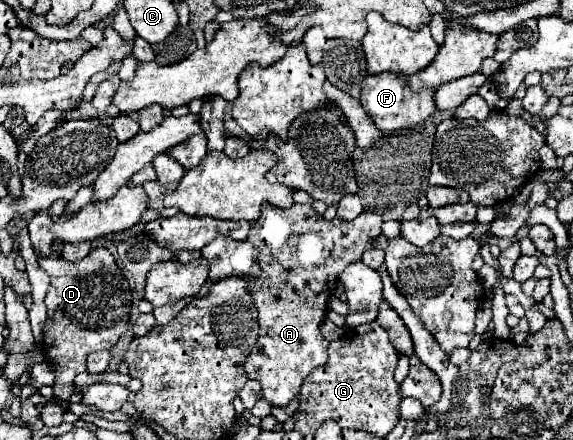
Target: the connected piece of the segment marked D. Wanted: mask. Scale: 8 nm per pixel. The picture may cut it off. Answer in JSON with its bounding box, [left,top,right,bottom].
[38,246,132,400]

